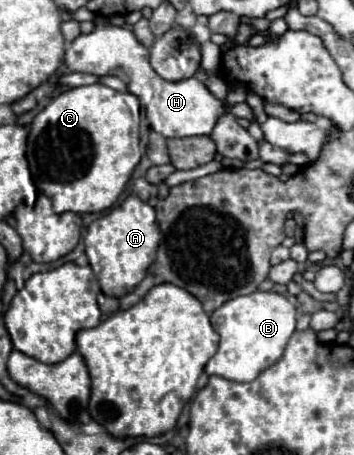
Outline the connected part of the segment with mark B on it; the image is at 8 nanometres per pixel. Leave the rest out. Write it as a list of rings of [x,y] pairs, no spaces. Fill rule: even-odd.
[[[273,290],[253,292],[227,300],[211,314],[211,324],[219,332],[221,342],[217,354],[207,362],[205,372],[209,376],[217,374],[235,382],[255,380],[259,372],[263,372],[283,356],[283,350],[291,334],[295,332],[295,318],[297,308],[293,306],[293,302]]]

